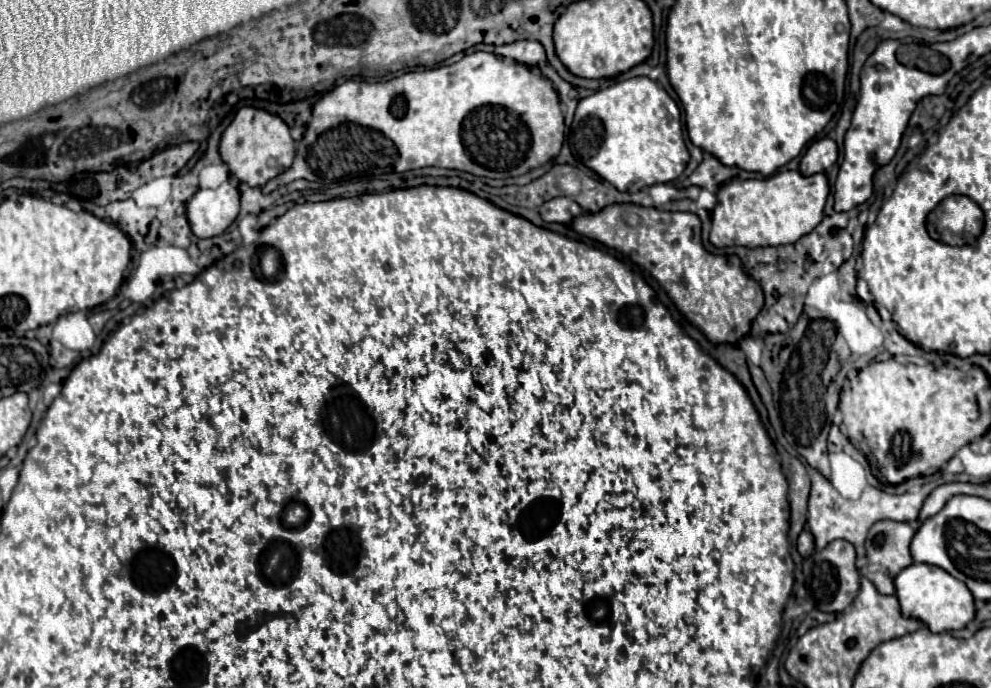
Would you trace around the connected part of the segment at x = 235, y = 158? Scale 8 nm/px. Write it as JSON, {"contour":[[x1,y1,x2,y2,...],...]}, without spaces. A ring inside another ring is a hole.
{"contour":[[241,107,221,137,219,153,229,165,233,177,251,187,261,187,291,167,295,157,295,141,289,135,289,127,277,115,255,107]]}

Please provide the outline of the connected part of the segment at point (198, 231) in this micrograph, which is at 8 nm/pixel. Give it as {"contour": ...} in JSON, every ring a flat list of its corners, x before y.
{"contour":[[225,181,217,189,199,189,187,203,187,219,197,237,221,235,239,215,239,187]]}

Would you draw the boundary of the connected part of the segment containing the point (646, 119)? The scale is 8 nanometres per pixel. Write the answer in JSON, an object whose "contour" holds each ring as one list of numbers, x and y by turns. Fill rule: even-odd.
{"contour":[[649,77,625,79,581,99,571,129,573,151,619,191,635,193,655,183,673,181,689,163,681,111,669,93]]}

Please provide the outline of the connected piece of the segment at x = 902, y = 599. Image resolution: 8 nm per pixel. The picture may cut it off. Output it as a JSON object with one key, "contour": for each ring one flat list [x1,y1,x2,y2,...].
{"contour":[[913,563,895,577,895,587,903,617,913,617,923,621,933,633,963,629,975,617,973,595,967,589,967,585,963,585,963,581,955,579,941,567]]}

